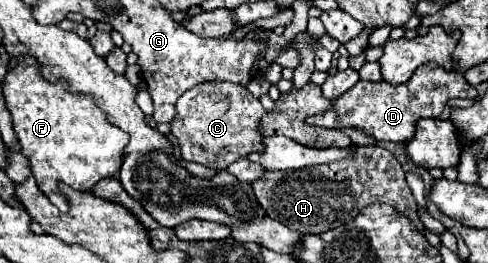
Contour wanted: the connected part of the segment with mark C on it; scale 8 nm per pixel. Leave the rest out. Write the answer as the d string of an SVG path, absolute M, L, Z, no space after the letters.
M229 81L199 83L177 99L175 111L171 135L177 139L181 147L181 159L185 161L201 163L209 169L221 171L239 157L247 157L249 153L263 149L259 121L265 109L243 85Z

